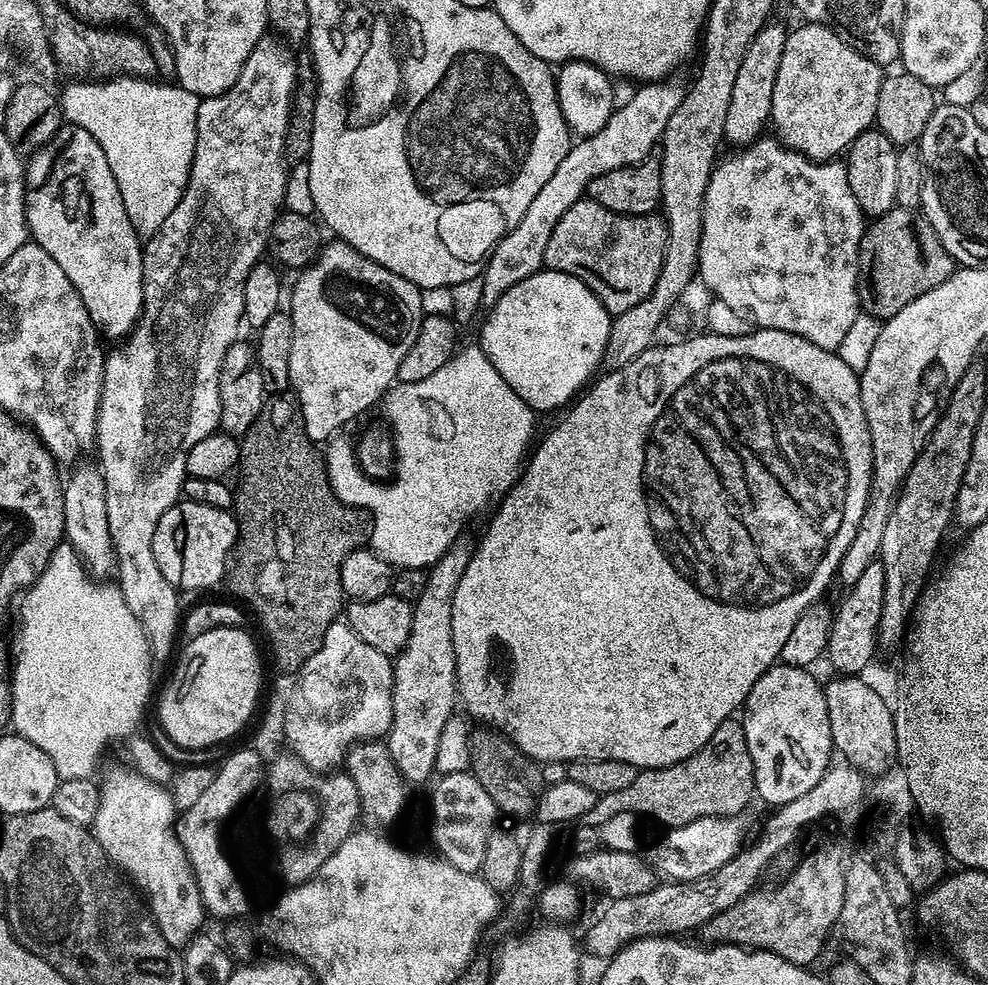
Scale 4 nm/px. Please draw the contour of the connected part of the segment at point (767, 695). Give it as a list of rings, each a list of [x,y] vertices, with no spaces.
[[[775,663],[754,682],[754,690],[744,700],[742,723],[746,734],[746,746],[750,746],[750,758],[754,762],[754,782],[756,796],[771,806],[794,802],[794,798],[806,794],[818,782],[830,767],[834,756],[830,738],[830,714],[826,714],[826,694],[824,684],[812,677],[807,668]]]

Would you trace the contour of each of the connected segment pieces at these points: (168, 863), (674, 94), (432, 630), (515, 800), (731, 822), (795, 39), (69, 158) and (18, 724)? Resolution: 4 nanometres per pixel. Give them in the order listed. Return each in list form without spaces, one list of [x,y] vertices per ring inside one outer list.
[[[123,767],[114,769],[102,781],[100,809],[94,821],[96,841],[129,881],[156,897],[154,916],[163,924],[166,942],[187,946],[203,929],[200,927],[206,921],[206,913],[184,841],[176,836],[176,801],[165,785],[156,784],[131,767]]]
[[[675,72],[663,81],[651,81],[639,88],[623,105],[617,105],[608,122],[592,136],[585,136],[573,143],[570,151],[562,158],[562,163],[554,170],[554,175],[538,190],[538,195],[530,202],[530,207],[518,226],[500,240],[488,258],[481,275],[483,280],[483,305],[492,307],[511,286],[522,282],[543,269],[546,245],[550,242],[555,226],[574,202],[583,199],[588,184],[601,174],[611,170],[628,168],[647,159],[664,135],[671,115],[682,104],[682,99],[690,87],[689,77]]]
[[[461,538],[456,541],[456,543],[452,544],[446,554],[442,556],[442,558],[438,558],[438,562],[434,565],[432,565],[431,568],[427,569],[426,575],[424,577],[424,585],[422,586],[422,594],[418,594],[418,598],[415,600],[415,602],[412,605],[412,622],[410,624],[410,638],[406,638],[406,646],[404,649],[402,649],[401,652],[399,652],[396,657],[392,660],[392,725],[388,728],[388,735],[386,737],[386,747],[388,750],[388,755],[392,757],[392,761],[396,763],[396,769],[403,774],[405,780],[408,781],[409,785],[416,786],[416,784],[420,784],[423,782],[424,779],[427,778],[428,775],[433,775],[433,773],[436,772],[436,766],[435,766],[435,758],[437,757],[437,751],[438,751],[438,738],[442,735],[443,726],[446,725],[446,722],[448,719],[450,719],[454,713],[457,711],[456,708],[458,708],[458,693],[456,691],[456,659],[454,658],[454,630],[452,629],[452,607],[454,606],[454,590],[458,590],[458,582],[462,578],[462,574],[466,574],[466,566],[470,566],[470,558],[472,557],[474,548],[473,545],[470,543],[469,545],[466,542],[467,539]]]
[[[486,726],[477,727],[470,734],[470,771],[491,796],[496,808],[504,815],[531,817],[546,785],[541,767],[507,737]]]
[[[706,815],[694,822],[667,829],[664,836],[645,853],[645,860],[656,874],[673,883],[697,881],[716,873],[747,845],[746,826],[740,816]]]
[[[807,22],[801,25],[801,28],[792,28],[785,38],[782,62],[774,83],[770,124],[772,128],[776,127],[775,135],[795,152],[812,160],[834,160],[847,153],[855,140],[875,125],[878,90],[882,90],[886,72],[881,65],[863,56],[853,44],[843,40],[833,28]]]
[[[76,124],[60,127],[56,131],[55,138],[48,145],[31,153],[24,173],[24,187],[24,209],[31,239],[38,246],[42,246],[42,250],[46,250],[46,254],[50,254],[50,258],[54,258],[54,262],[58,262],[58,266],[62,266],[62,274],[66,274],[66,278],[70,278],[74,290],[78,290],[78,294],[86,306],[86,314],[90,314],[92,324],[97,328],[99,335],[123,341],[140,321],[140,312],[144,308],[144,250],[142,238],[134,230],[134,226],[130,222],[130,214],[126,214],[126,206],[122,206],[122,193],[118,191],[118,182],[114,182],[114,170],[110,170],[110,162],[106,162],[106,154],[102,154],[102,146],[98,146],[94,134],[82,130]]]
[[[61,542],[53,550],[42,574],[24,589],[15,609],[16,637],[10,640],[10,724],[15,735],[34,742],[34,746],[51,758],[61,781],[93,779],[100,751],[107,746],[108,740],[115,736],[131,737],[139,729],[136,727],[152,692],[154,661],[146,634],[138,618],[130,614],[130,606],[126,606],[119,587],[108,583],[112,582],[93,579],[78,553],[66,542]]]

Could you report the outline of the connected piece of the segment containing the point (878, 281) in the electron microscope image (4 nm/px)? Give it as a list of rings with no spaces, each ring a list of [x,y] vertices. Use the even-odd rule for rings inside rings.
[[[894,207],[886,214],[875,217],[866,227],[863,234],[862,242],[859,244],[859,298],[861,307],[863,311],[870,316],[875,317],[879,320],[885,320],[890,317],[893,317],[894,314],[898,314],[898,311],[902,310],[903,306],[909,305],[914,298],[920,297],[922,294],[926,293],[928,290],[933,289],[934,286],[941,285],[942,282],[949,277],[954,270],[954,261],[952,256],[948,251],[945,250],[945,247],[942,246],[941,240],[937,236],[937,232],[929,222],[923,216],[923,213],[920,213],[917,209]]]

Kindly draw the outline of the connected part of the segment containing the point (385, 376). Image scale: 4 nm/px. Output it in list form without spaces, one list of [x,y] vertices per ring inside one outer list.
[[[336,238],[331,242],[333,244],[325,243],[316,256],[316,260],[297,275],[300,277],[297,278],[296,285],[292,288],[292,305],[290,305],[294,322],[294,346],[290,350],[290,388],[293,393],[296,391],[294,396],[300,405],[304,429],[313,442],[330,439],[343,424],[350,423],[355,416],[362,415],[367,408],[372,408],[375,404],[377,407],[383,401],[389,389],[397,383],[398,366],[402,366],[402,358],[406,358],[410,346],[414,346],[420,324],[425,317],[422,306],[422,290],[414,282],[402,278],[402,274],[394,274],[390,270],[386,270],[386,266],[382,266],[378,262],[366,258],[345,240]]]

